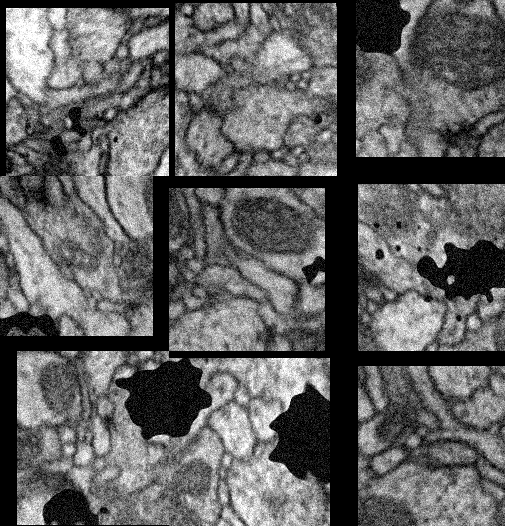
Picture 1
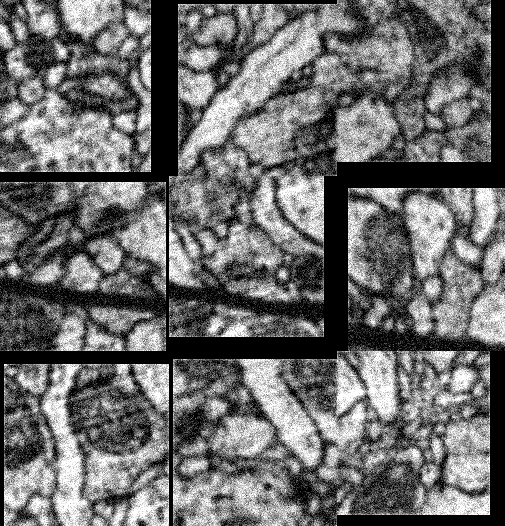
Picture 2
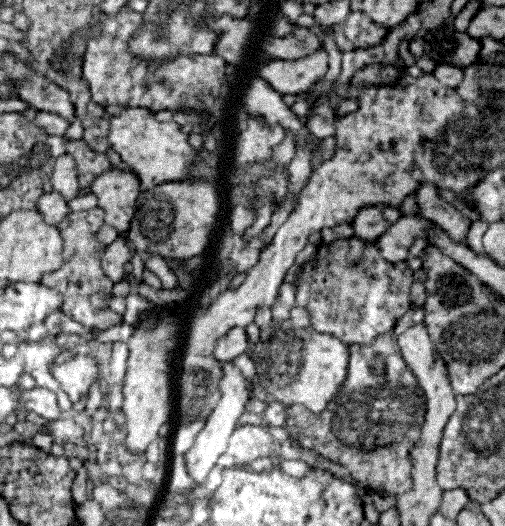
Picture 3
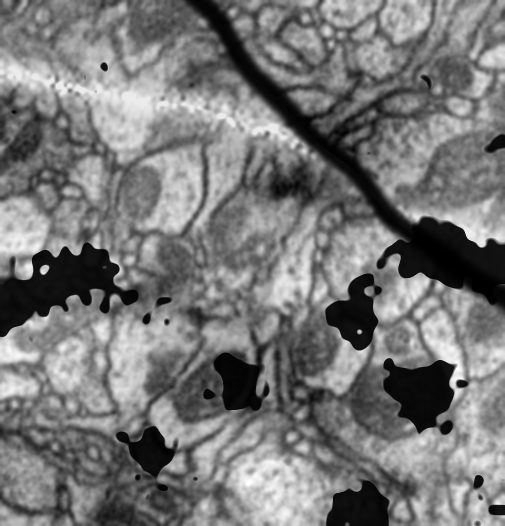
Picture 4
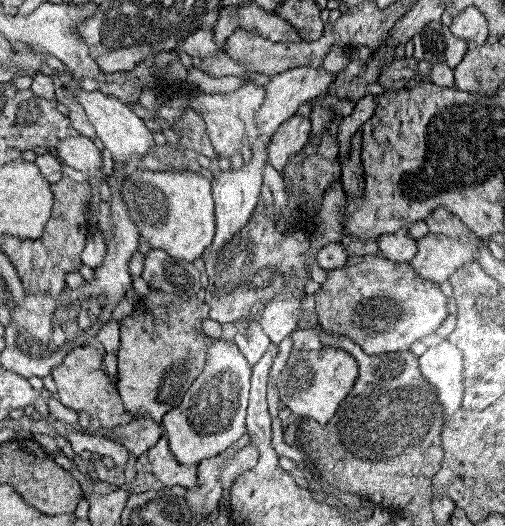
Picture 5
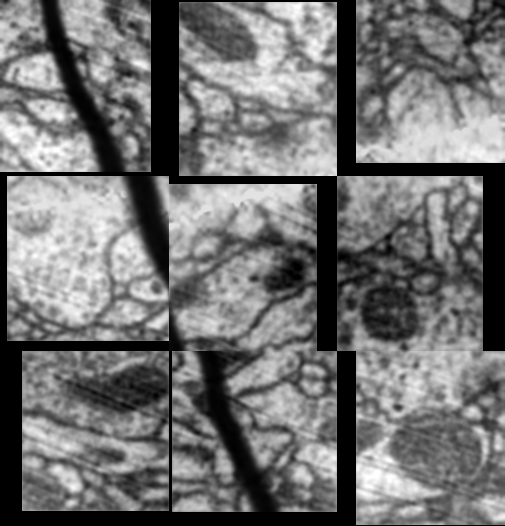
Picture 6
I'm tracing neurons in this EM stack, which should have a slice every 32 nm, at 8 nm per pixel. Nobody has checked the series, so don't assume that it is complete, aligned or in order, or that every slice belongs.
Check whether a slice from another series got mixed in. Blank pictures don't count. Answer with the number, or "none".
6

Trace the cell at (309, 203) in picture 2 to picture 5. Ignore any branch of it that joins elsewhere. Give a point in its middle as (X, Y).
(177, 216)

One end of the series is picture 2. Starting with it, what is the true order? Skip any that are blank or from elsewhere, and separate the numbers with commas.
2, 3, 1, 4, 5

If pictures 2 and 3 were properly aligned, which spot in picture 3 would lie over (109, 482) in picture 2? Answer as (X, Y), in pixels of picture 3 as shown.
(380, 475)

